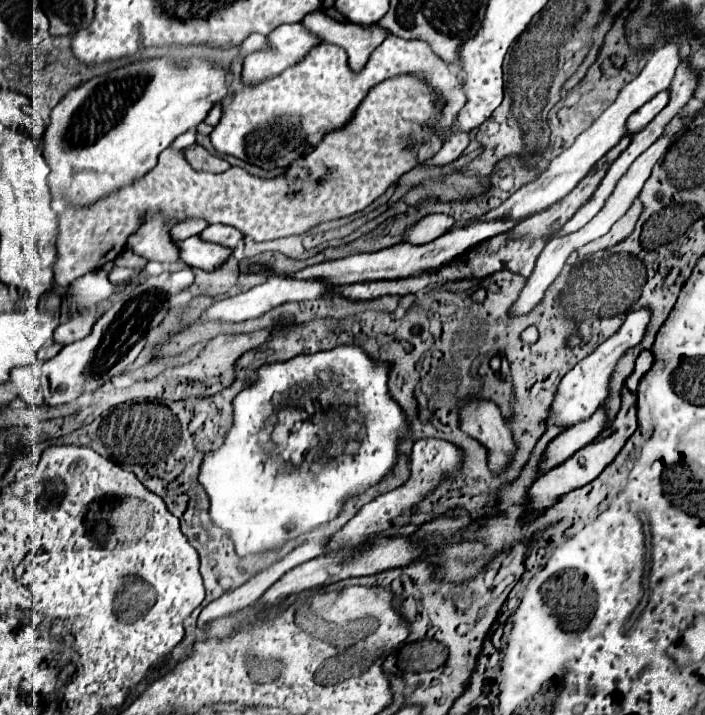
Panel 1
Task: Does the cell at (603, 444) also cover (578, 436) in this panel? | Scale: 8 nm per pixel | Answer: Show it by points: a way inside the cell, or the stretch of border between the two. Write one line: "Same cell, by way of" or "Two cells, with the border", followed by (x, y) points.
Two cells, with the border (565, 461), (573, 456), (575, 452), (587, 446), (587, 444), (591, 444), (603, 430), (610, 427), (612, 424), (611, 418)

